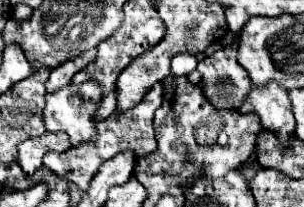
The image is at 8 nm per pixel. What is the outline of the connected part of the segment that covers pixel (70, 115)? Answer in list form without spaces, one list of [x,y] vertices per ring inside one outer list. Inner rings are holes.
[[[87,81],[83,85],[67,85],[61,91],[47,95],[47,105],[43,109],[43,121],[45,121],[45,129],[47,131],[63,131],[69,135],[69,141],[73,147],[77,147],[79,143],[89,141],[97,131],[95,131],[95,121],[93,121],[93,113],[97,111],[99,103],[101,103],[101,87],[95,81]]]

